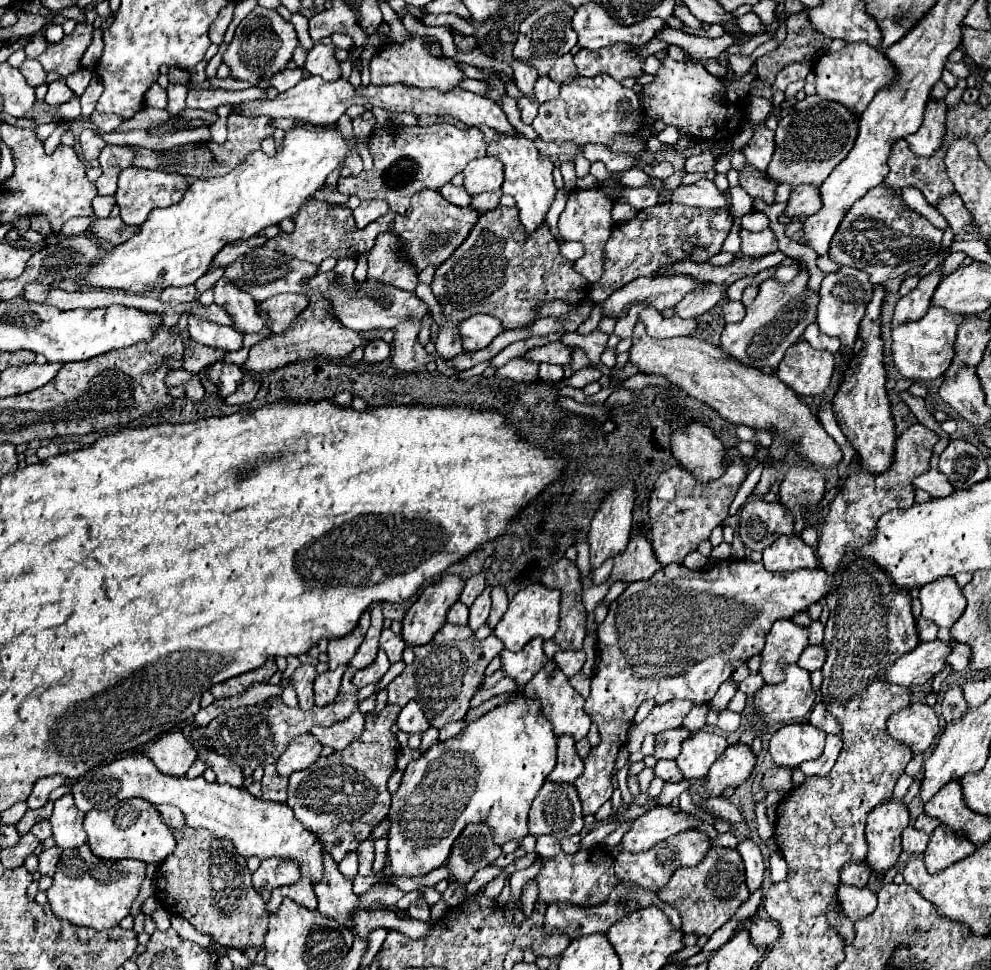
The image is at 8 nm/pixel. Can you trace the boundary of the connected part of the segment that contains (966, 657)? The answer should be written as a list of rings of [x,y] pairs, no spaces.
[[[957,642],[953,646],[953,652],[947,656],[947,662],[951,664],[953,670],[965,670],[971,662],[971,646]]]

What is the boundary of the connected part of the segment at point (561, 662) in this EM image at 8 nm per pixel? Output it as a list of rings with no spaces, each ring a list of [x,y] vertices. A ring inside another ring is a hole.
[[[559,650],[553,656],[553,660],[563,670],[563,674],[567,678],[571,678],[573,674],[581,672],[581,668],[585,664],[585,652],[583,650]]]

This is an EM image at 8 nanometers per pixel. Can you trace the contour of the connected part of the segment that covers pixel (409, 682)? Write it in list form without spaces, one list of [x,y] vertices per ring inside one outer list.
[[[493,634],[485,640],[469,636],[461,644],[423,644],[415,646],[415,660],[409,664],[389,686],[389,704],[405,706],[409,700],[421,704],[429,714],[429,720],[435,728],[443,728],[449,722],[463,720],[469,710],[469,700],[481,686],[485,678],[487,664],[503,650],[505,646]]]

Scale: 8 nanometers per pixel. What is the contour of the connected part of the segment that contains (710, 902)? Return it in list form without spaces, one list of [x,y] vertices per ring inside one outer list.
[[[711,846],[707,856],[693,868],[679,868],[671,876],[665,888],[657,892],[657,896],[667,902],[669,906],[677,908],[683,918],[683,934],[705,934],[711,936],[715,930],[719,930],[725,922],[731,920],[731,916],[737,912],[737,908],[749,898],[749,890],[745,884],[745,870],[743,860],[737,850],[733,848],[717,848]]]

